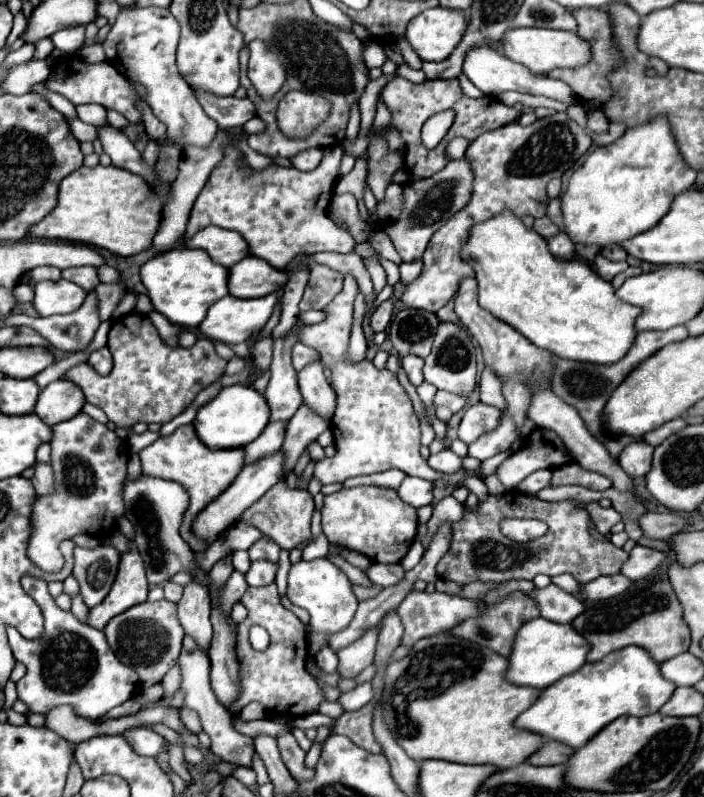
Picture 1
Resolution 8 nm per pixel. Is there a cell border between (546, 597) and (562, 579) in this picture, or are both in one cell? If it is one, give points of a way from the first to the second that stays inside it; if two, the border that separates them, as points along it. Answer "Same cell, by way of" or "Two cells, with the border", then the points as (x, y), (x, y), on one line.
Two cells, with the border (552, 583), (556, 584), (558, 587), (561, 587), (563, 590), (565, 590), (565, 592), (568, 592), (569, 594), (574, 594), (576, 597), (580, 598)

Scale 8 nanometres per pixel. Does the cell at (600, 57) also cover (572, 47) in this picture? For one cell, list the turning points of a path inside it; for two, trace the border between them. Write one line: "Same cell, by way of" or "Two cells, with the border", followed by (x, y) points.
Two cells, with the border (548, 75), (551, 70), (557, 68), (576, 68), (578, 65), (586, 64), (586, 61), (589, 61), (589, 43), (579, 38), (576, 32)

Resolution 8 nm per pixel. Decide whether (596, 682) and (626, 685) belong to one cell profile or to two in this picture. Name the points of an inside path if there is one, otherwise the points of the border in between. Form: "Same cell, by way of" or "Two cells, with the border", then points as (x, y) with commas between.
Same cell, by way of (611, 686)

